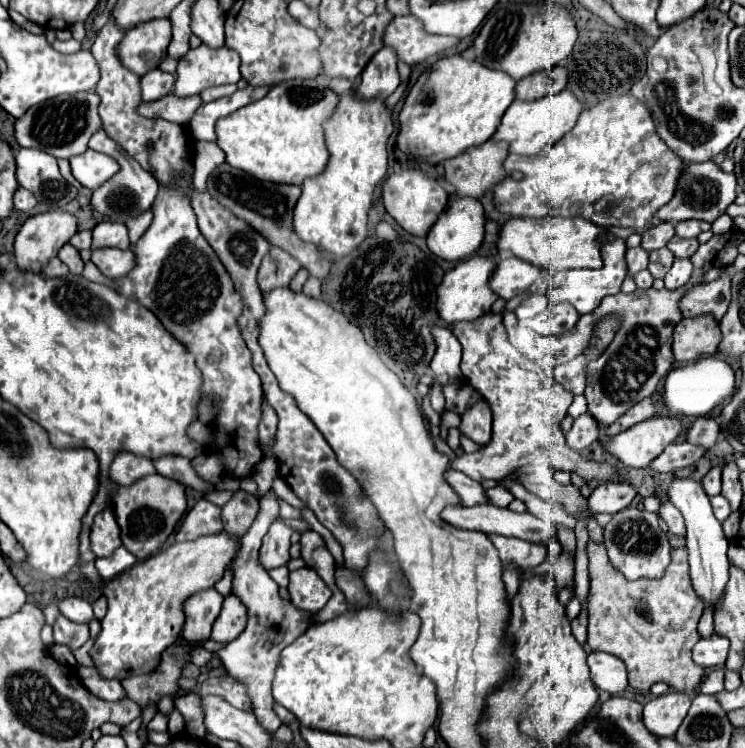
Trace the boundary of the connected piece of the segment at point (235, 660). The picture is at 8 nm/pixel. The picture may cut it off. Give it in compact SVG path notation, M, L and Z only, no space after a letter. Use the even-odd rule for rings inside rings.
M268 492L264 496L264 500L260 502L260 512L258 512L254 524L242 536L242 546L230 564L232 594L236 598L240 598L240 602L244 602L244 606L248 610L248 624L236 640L232 640L230 644L226 644L224 648L218 650L218 658L222 660L222 666L226 668L228 676L232 676L234 680L238 680L240 684L246 686L250 706L252 706L252 710L260 710L260 724L268 732L278 730L278 726L282 724L280 718L274 714L274 708L272 708L274 698L272 698L272 690L270 690L274 670L280 660L280 652L288 644L292 644L300 634L304 634L304 630L308 630L308 626L312 626L312 614L304 614L304 610L300 610L300 608L292 606L288 600L280 598L278 584L268 576L268 572L258 562L258 550L260 550L262 538L268 532L274 518L278 518L278 502L276 502L274 492Z

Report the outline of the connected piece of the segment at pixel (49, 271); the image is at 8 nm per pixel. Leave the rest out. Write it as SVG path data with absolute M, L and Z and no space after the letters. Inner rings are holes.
M52 258L52 260L48 262L48 266L44 268L44 274L46 274L48 278L60 278L60 276L66 276L66 274L68 274L68 266L64 266L58 258Z

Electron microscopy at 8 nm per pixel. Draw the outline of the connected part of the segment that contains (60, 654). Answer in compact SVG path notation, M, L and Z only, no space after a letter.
M52 646L50 648L50 654L52 654L52 658L56 658L58 662L62 662L62 664L66 664L66 666L76 666L76 660L74 660L74 654L70 652L70 648L66 648L66 646Z

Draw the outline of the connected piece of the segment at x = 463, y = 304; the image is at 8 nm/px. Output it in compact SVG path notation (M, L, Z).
M472 256L470 260L460 262L454 270L450 270L448 274L444 274L442 282L440 282L440 290L438 290L438 300L436 300L436 312L440 314L440 320L452 328L454 322L472 322L476 318L480 318L482 314L490 312L490 306L494 304L494 300L498 298L490 288L488 288L488 280L490 274L494 270L494 260L492 258L484 258L484 256Z

